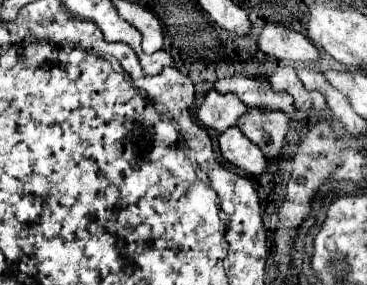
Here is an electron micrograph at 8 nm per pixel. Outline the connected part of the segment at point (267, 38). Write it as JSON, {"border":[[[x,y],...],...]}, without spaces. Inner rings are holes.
{"border":[[[267,22],[259,38],[259,50],[285,62],[301,62],[301,64],[317,64],[319,50],[305,38],[301,32],[295,32],[287,26]]]}

